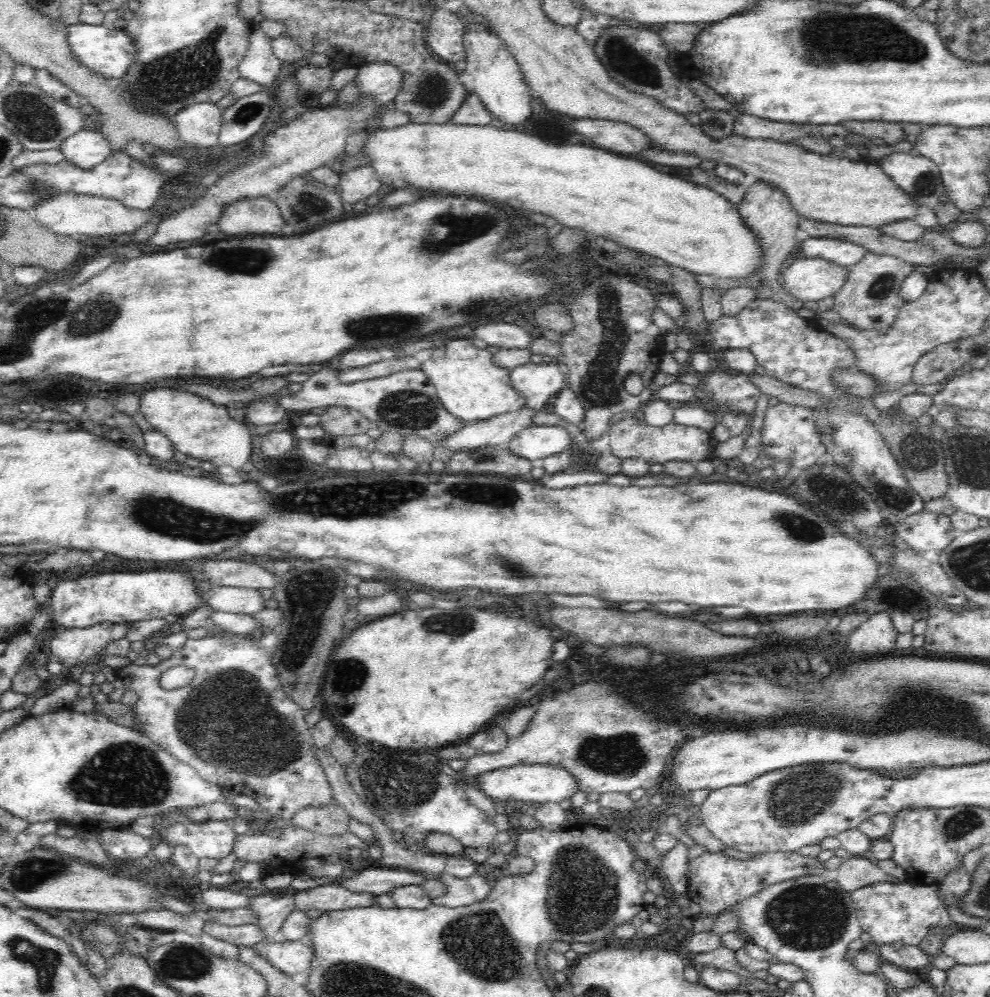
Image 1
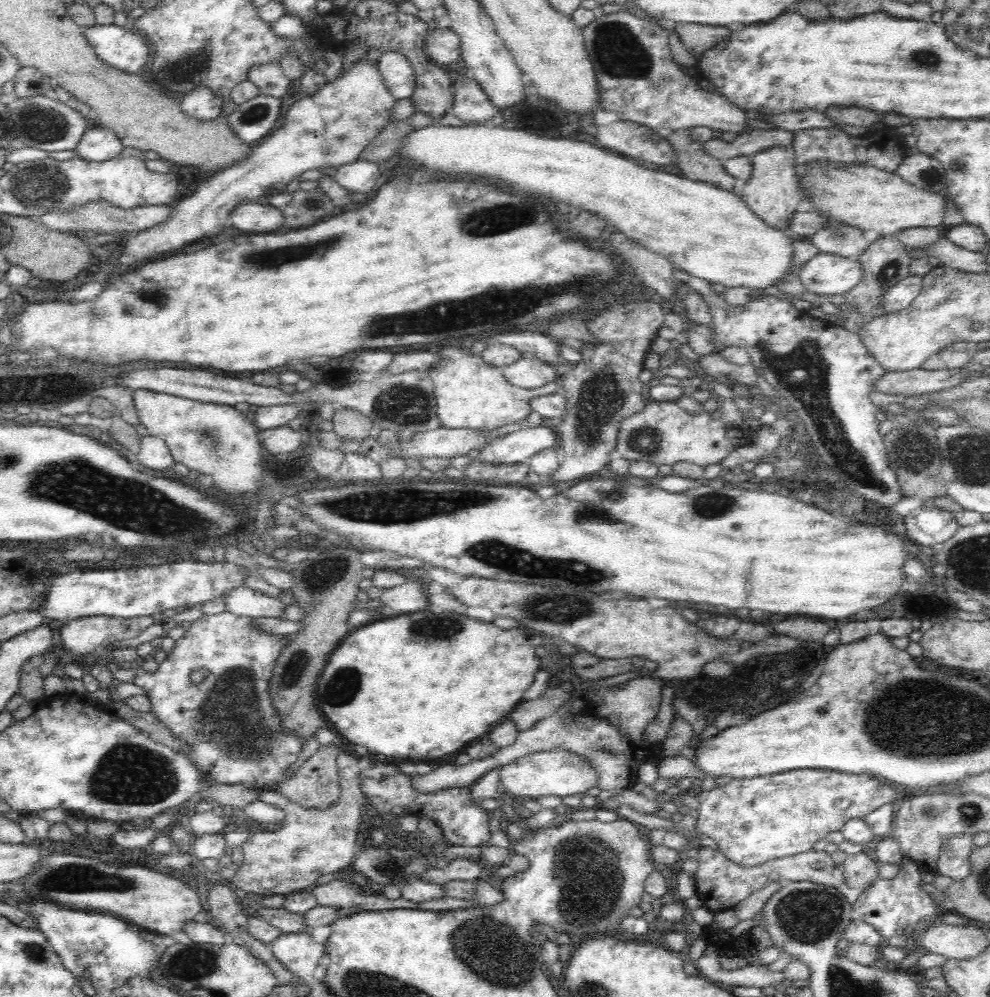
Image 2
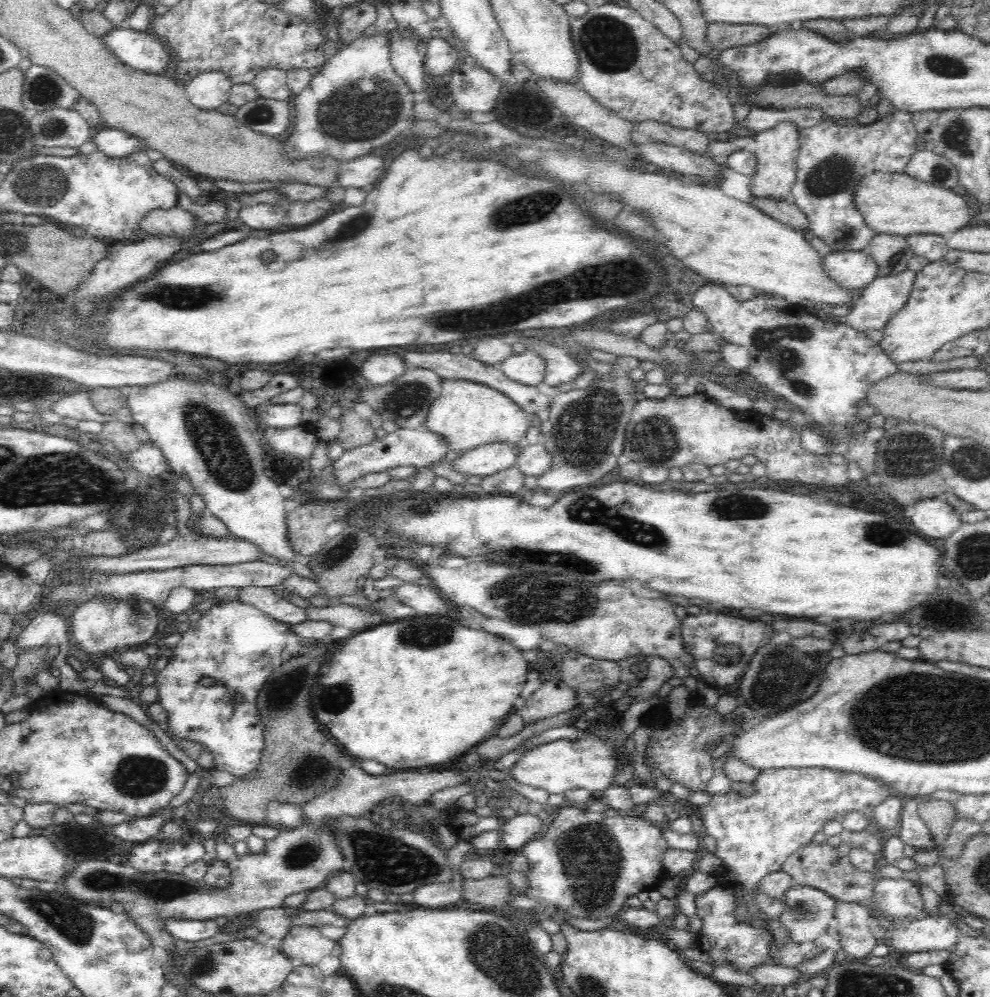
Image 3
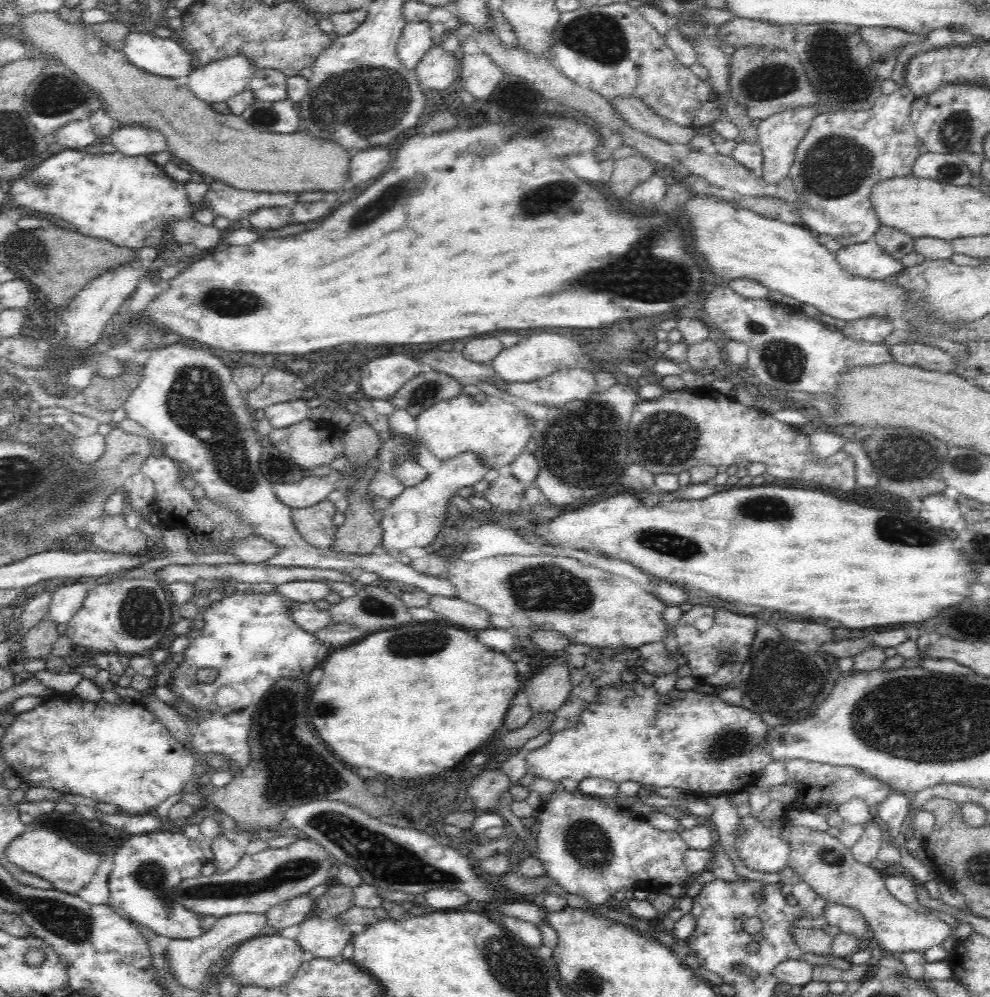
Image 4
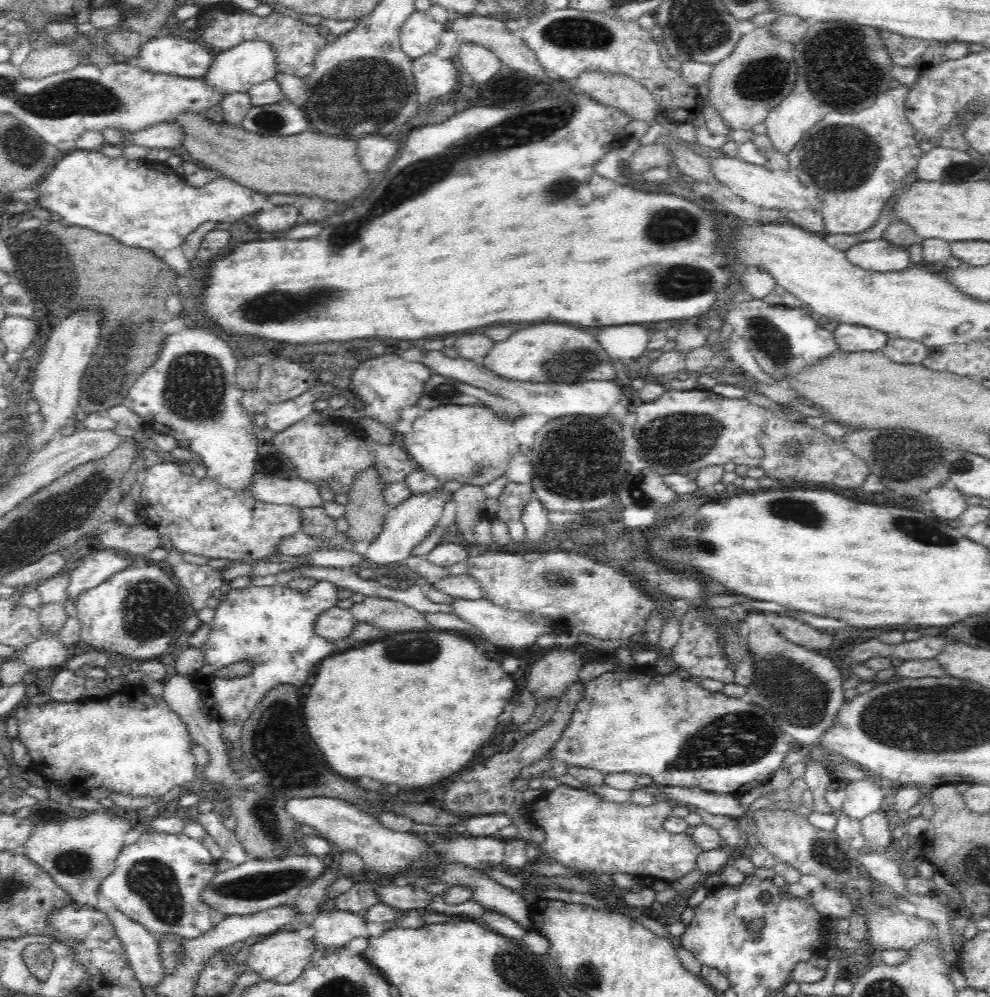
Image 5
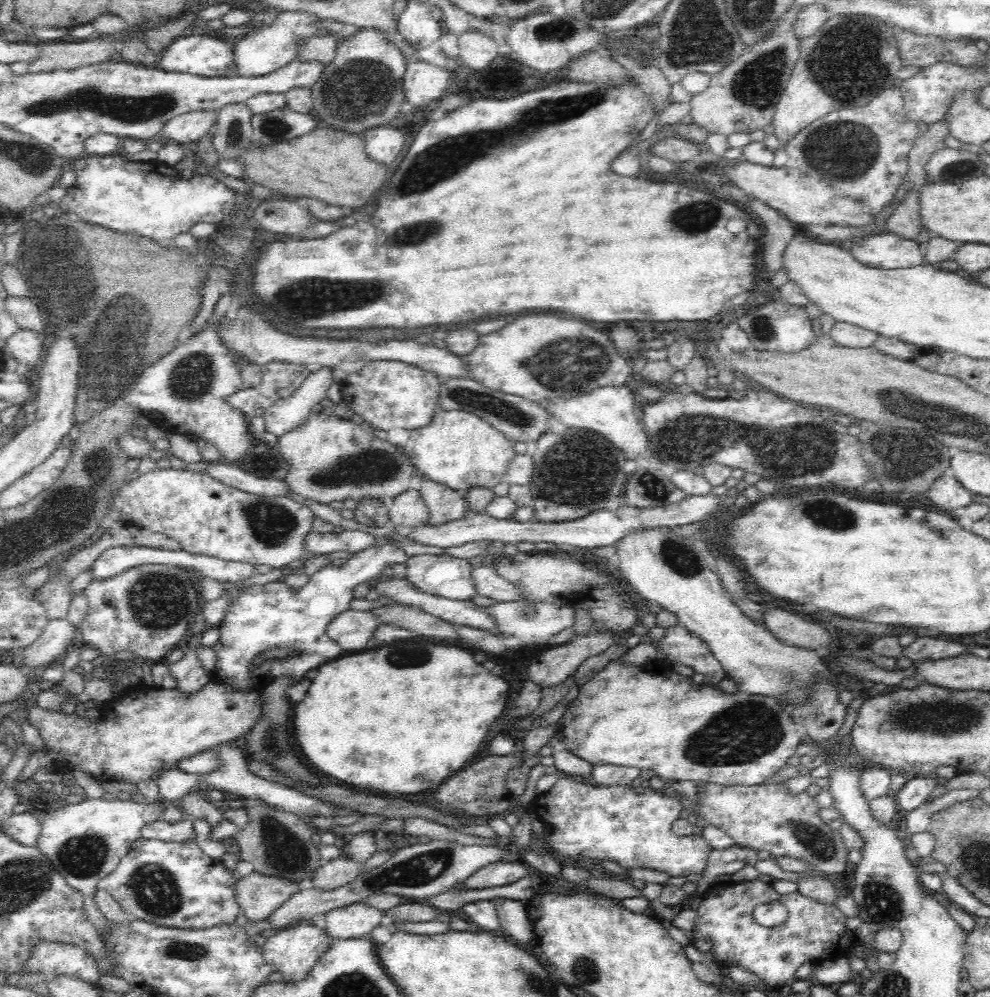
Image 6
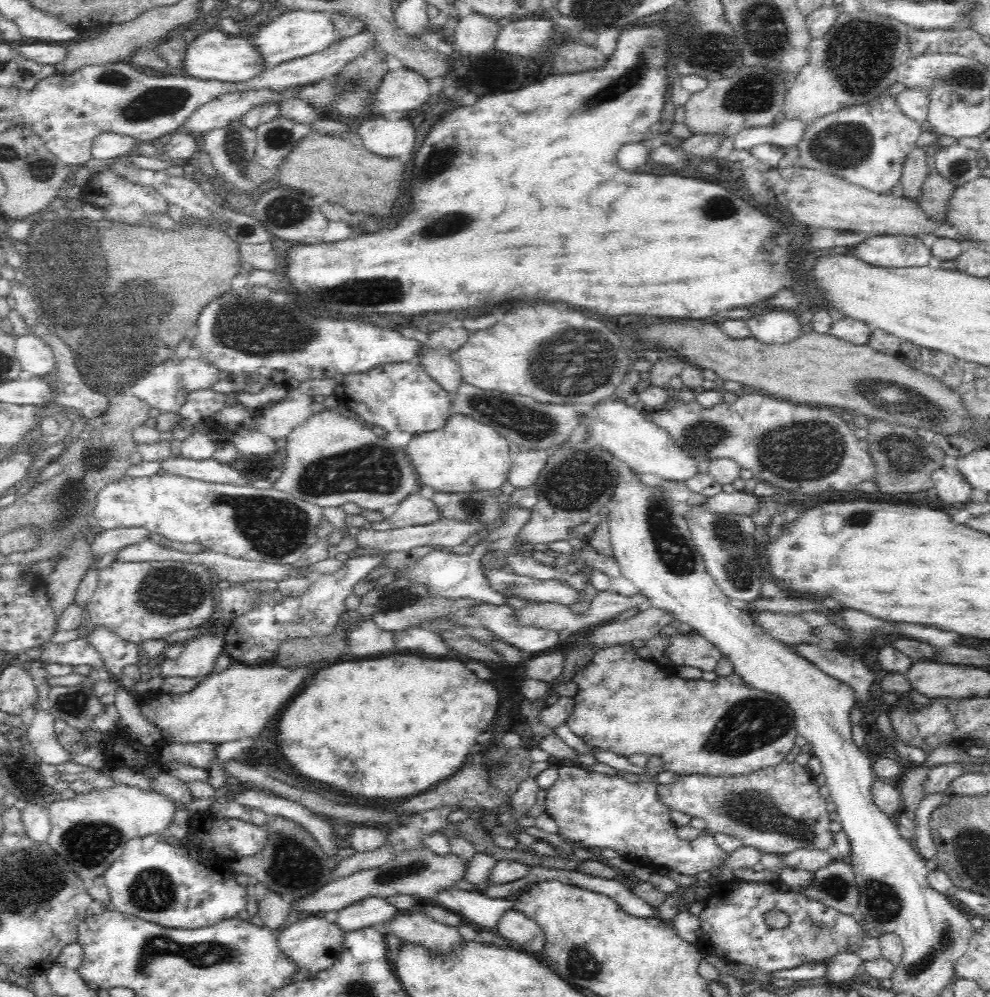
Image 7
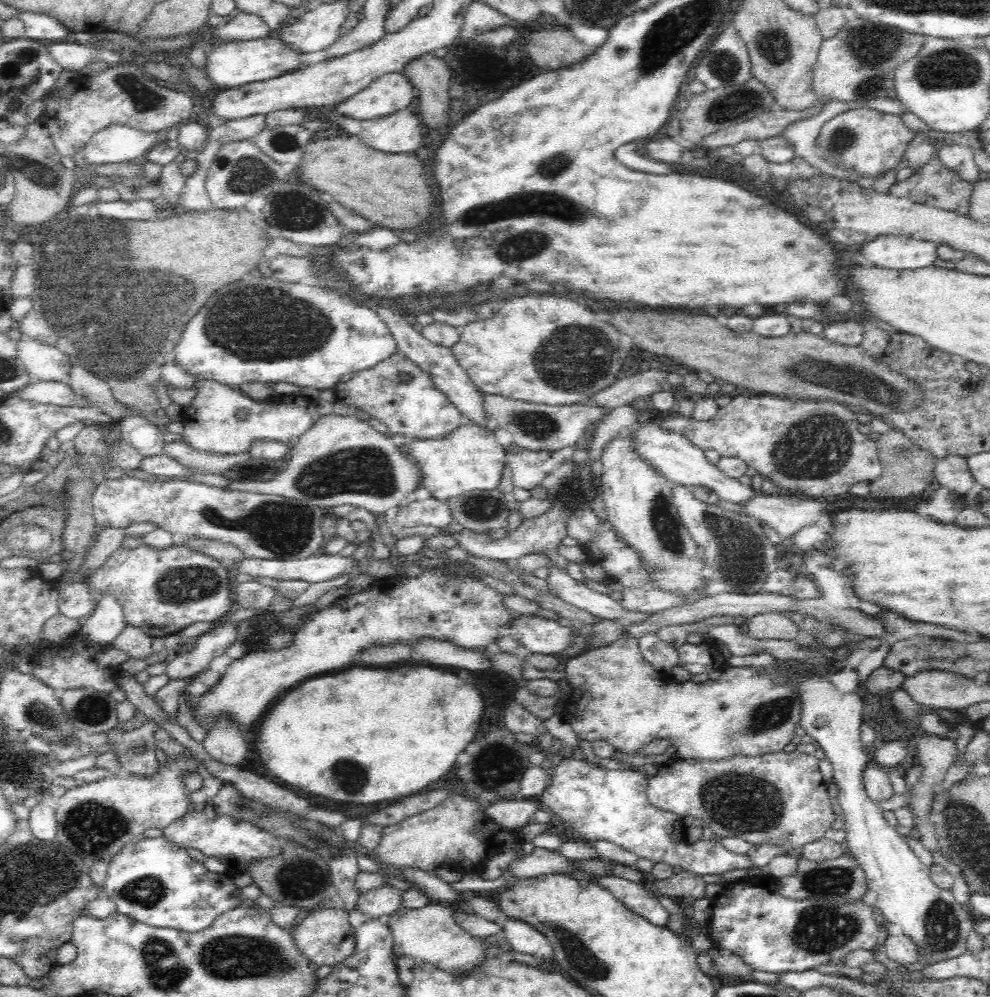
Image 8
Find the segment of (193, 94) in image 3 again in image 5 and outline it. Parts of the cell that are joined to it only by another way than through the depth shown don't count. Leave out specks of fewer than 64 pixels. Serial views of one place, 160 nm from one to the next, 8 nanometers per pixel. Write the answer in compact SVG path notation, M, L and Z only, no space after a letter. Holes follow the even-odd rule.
M244 41L215 55L201 78L214 91L218 91L220 95L224 96L234 93L248 93L253 86L272 78L276 73L274 51L272 51L270 43L266 41Z

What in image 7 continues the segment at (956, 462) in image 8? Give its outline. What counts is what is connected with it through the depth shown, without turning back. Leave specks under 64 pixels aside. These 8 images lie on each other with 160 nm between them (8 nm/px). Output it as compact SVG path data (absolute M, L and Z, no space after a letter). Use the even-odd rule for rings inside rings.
M950 462L933 474L933 494L944 504L964 504L968 502L972 487Z

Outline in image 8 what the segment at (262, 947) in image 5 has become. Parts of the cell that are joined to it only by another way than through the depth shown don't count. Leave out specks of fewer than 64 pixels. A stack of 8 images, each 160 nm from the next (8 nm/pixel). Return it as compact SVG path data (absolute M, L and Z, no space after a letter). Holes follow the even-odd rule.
M323 908L313 911L296 925L292 932L292 941L307 961L319 966L334 966L344 962L354 953L354 928L350 926L347 911Z

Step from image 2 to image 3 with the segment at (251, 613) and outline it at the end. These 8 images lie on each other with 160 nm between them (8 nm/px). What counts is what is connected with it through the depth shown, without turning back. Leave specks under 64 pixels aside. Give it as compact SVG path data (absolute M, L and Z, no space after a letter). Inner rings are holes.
M249 586L238 589L236 598L242 604L248 604L266 615L286 625L301 624L309 621L306 611L280 597L273 588Z

